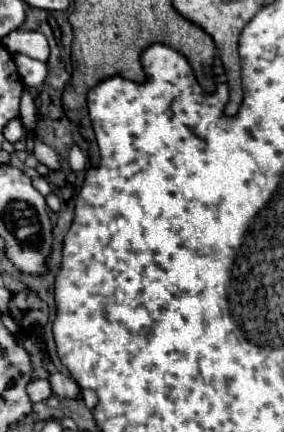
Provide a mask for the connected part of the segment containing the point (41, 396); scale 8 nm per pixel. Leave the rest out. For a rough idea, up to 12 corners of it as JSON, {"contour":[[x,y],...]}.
{"contour":[[37,379],[27,387],[33,403],[53,395],[47,379]]}

